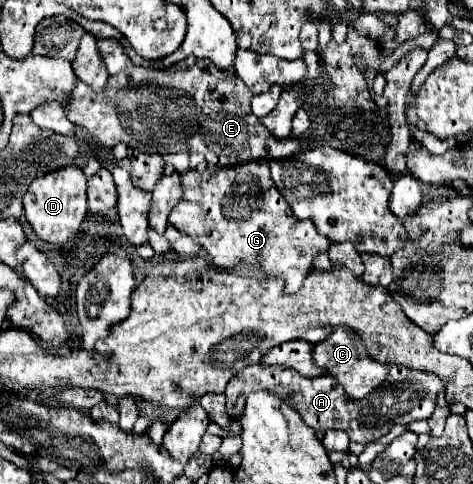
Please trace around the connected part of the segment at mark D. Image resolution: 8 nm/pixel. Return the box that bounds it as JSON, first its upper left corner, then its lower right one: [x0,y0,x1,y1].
[22,166,86,244]

